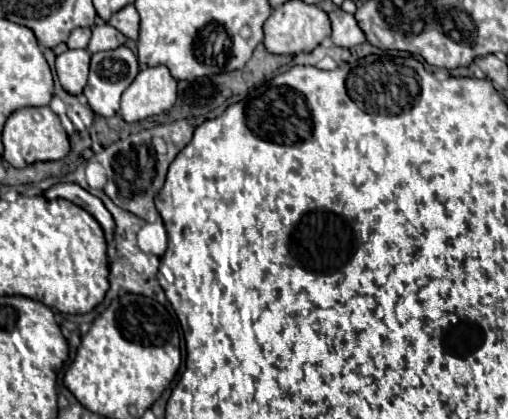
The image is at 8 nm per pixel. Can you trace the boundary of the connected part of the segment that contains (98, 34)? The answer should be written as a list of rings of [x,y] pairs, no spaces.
[[[99,25],[99,27],[93,27],[93,35],[91,35],[91,41],[89,41],[89,51],[91,53],[97,53],[97,51],[109,51],[109,49],[115,49],[119,45],[125,43],[125,37],[111,25]]]

